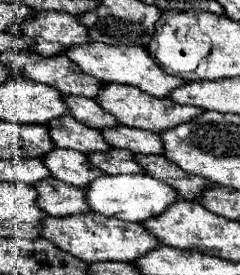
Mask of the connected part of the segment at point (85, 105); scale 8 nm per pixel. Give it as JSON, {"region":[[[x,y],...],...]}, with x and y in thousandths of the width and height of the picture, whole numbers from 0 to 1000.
{"region":[[[267,349],[267,371],[283,378],[292,422],[333,436],[333,451],[367,451],[375,465],[467,465],[492,458],[483,429],[450,407],[433,407],[400,364],[350,356],[350,349]]]}

